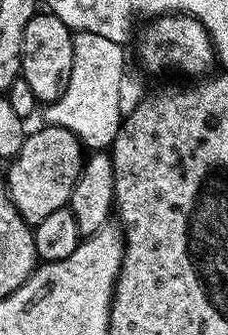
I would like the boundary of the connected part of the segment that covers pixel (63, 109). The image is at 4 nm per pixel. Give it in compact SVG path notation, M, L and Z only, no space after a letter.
M90 32L74 33L72 49L74 51L74 59L71 66L71 76L68 78L67 90L53 104L48 104L44 107L42 111L42 114L45 111L43 120L48 124L71 130L81 140L82 145L88 149L108 149L113 144L123 119L123 108L121 112L121 84L125 70L126 49L124 45Z

